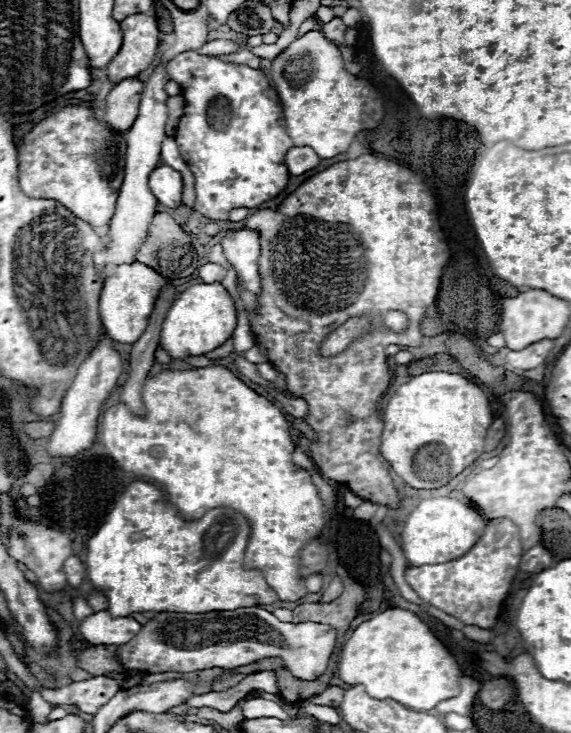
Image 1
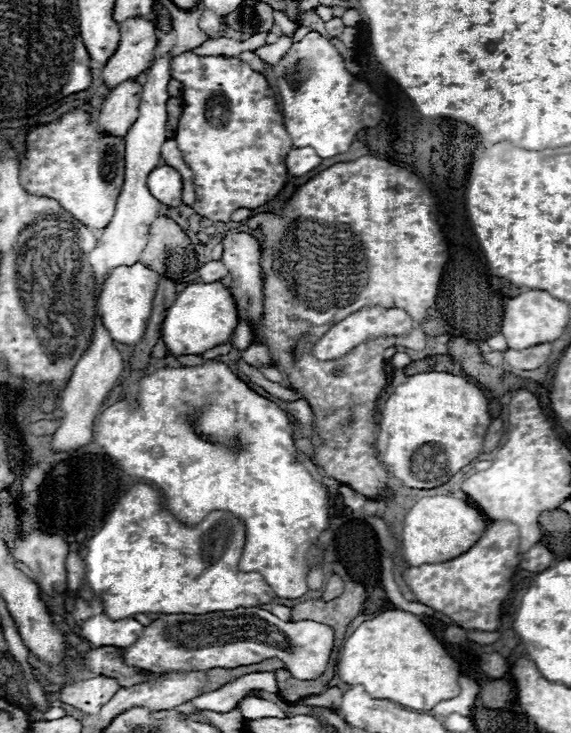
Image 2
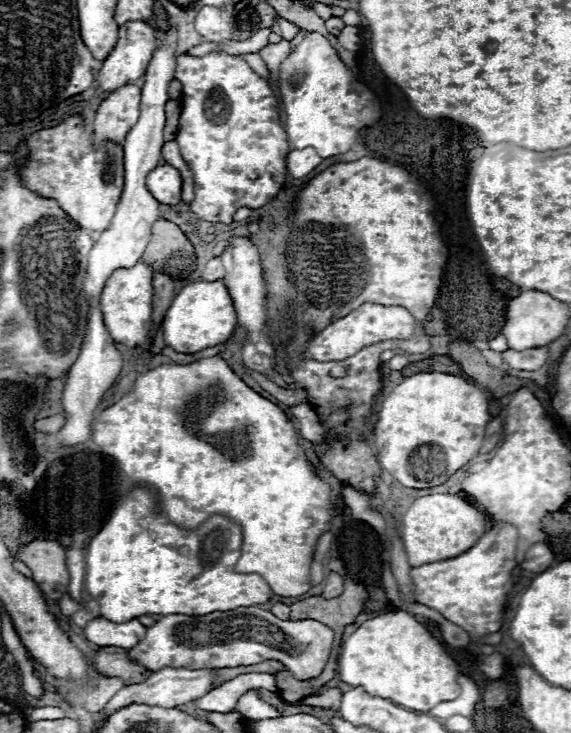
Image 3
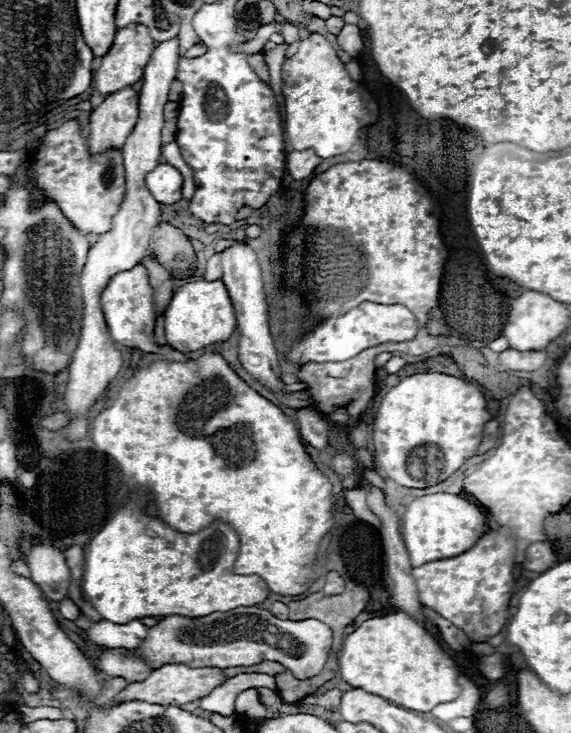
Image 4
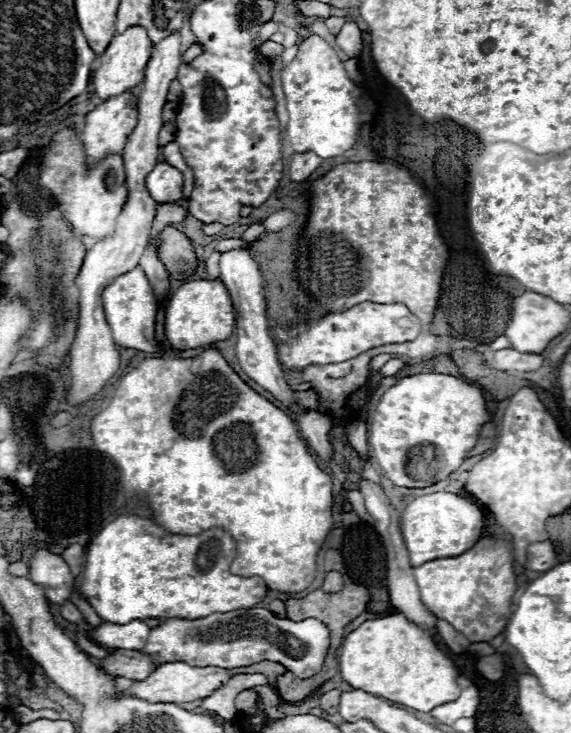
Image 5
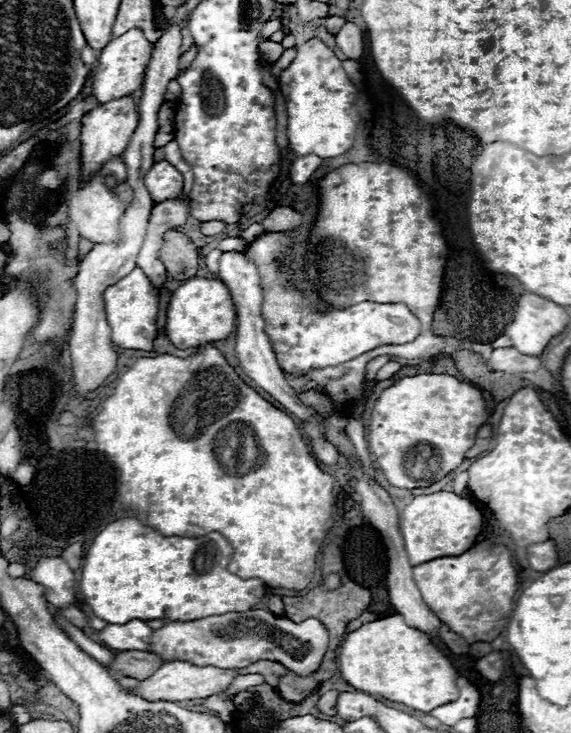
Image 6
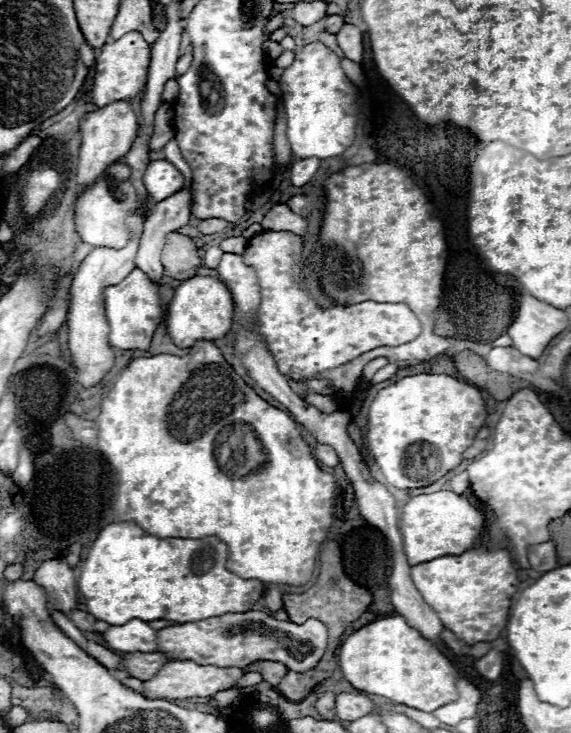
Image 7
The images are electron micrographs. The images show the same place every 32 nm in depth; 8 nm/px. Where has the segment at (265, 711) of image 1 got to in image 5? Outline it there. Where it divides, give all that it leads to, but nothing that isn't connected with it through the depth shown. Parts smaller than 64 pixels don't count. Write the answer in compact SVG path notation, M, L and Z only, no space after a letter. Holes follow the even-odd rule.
M244 690L236 696L236 708L238 712L246 712L246 714L260 714L260 706L256 702L256 692L254 690Z

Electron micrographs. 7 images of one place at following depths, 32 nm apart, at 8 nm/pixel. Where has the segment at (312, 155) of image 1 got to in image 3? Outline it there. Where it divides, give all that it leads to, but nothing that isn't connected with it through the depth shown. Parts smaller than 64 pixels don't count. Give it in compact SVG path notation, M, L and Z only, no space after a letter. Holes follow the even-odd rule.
M292 150L288 156L286 156L286 168L288 168L288 174L292 178L304 178L308 176L318 164L322 162L322 158L318 158L316 150Z

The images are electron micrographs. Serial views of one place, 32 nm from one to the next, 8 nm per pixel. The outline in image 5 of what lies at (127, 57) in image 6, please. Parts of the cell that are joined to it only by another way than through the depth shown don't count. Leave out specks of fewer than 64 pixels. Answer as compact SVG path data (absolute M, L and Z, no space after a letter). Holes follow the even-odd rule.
M132 26L130 30L114 36L112 42L108 44L108 48L104 50L104 54L100 56L100 68L94 72L92 82L94 82L96 96L102 102L106 102L112 96L120 96L120 94L130 92L136 86L140 86L144 80L144 68L152 56L152 48L154 48L154 44L148 40L146 30L142 30L140 26Z

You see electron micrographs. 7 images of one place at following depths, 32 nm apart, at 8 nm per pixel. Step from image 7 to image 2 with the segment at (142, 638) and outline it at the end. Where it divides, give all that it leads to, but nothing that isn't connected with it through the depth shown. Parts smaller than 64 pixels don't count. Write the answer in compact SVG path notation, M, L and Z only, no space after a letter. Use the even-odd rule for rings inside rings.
M104 614L92 616L90 620L86 620L86 624L82 626L82 636L92 642L94 646L118 646L118 648L128 648L130 644L134 644L140 634L144 632L144 626L134 620L110 620Z

